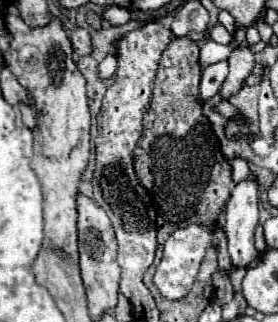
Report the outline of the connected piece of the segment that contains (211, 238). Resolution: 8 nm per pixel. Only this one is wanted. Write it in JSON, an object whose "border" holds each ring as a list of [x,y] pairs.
{"border":[[[188,225],[188,227],[180,229],[180,231],[174,231],[166,239],[162,261],[160,261],[160,265],[156,267],[156,273],[154,273],[154,285],[158,287],[158,291],[166,299],[176,301],[185,297],[191,291],[195,283],[195,276],[199,272],[200,261],[202,261],[202,257],[204,257],[210,243],[218,245],[218,263],[220,263],[222,269],[228,271],[232,267],[232,263],[230,263],[228,251],[226,251],[226,235],[224,235],[222,229],[206,231],[200,225]]]}

